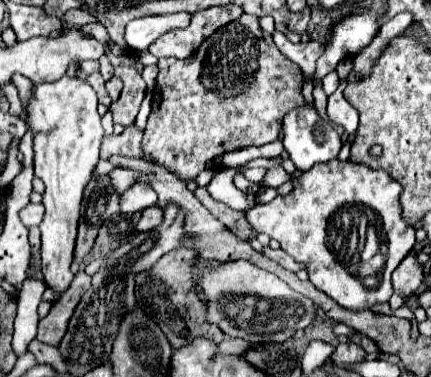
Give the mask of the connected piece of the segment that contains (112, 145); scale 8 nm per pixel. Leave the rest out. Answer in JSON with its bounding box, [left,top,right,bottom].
[100,124,148,160]

